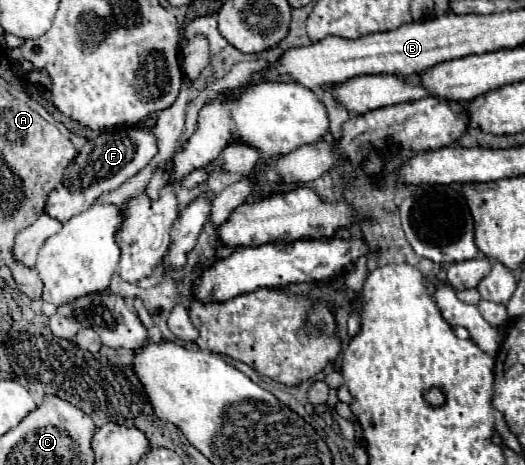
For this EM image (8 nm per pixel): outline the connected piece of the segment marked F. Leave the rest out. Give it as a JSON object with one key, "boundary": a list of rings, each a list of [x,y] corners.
{"boundary":[[[119,125],[103,131],[99,137],[87,141],[79,151],[79,157],[65,169],[63,181],[49,193],[45,211],[59,221],[87,211],[103,193],[115,191],[127,179],[135,177],[157,155],[157,137],[151,127],[145,125]]]}

